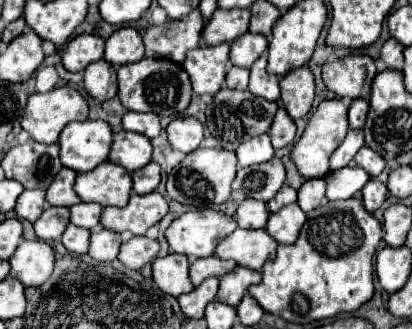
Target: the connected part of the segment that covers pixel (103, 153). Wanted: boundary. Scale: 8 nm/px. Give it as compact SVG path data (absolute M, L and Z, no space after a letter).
M105 121L69 123L59 135L63 167L85 173L103 163L111 147L111 127Z

